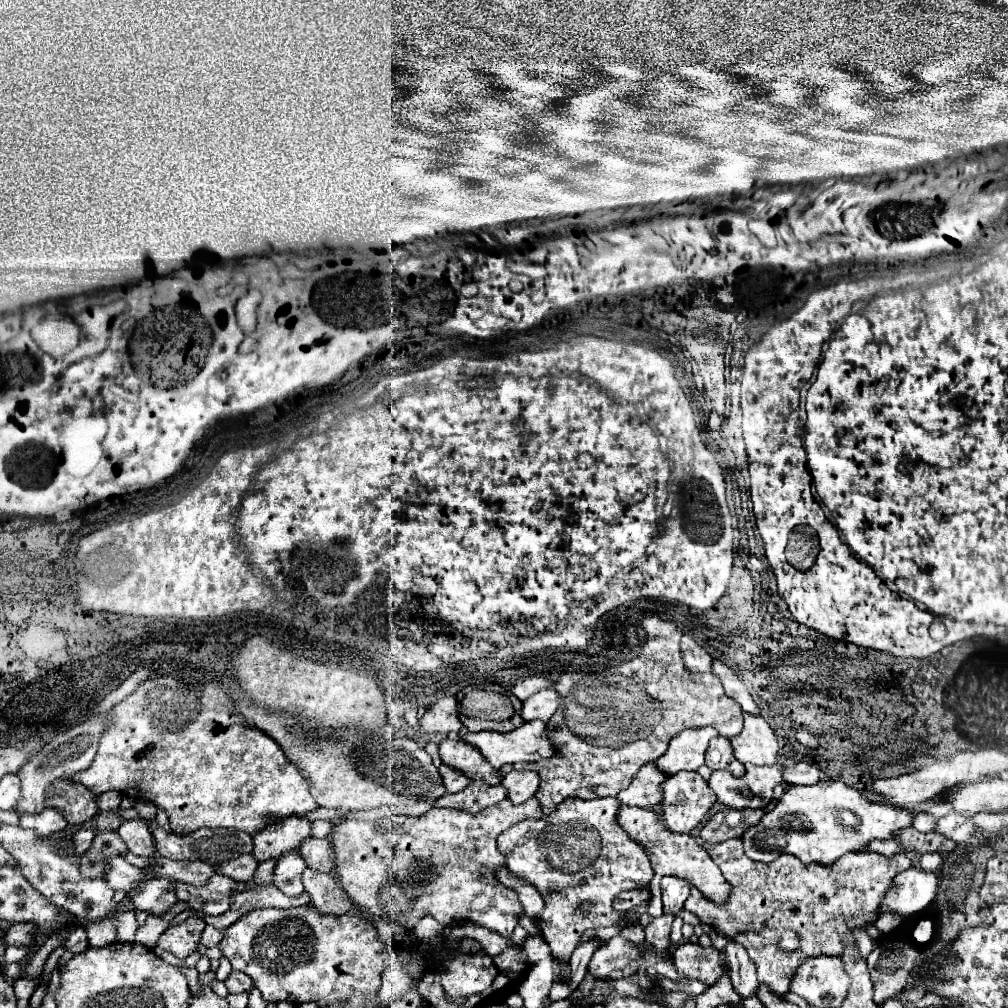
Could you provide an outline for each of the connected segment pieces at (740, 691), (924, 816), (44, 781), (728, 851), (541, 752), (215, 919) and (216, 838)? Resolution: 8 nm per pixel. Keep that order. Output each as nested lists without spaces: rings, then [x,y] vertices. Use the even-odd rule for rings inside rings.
[[[714,660],[714,666],[712,666],[712,674],[716,674],[720,680],[722,680],[722,686],[724,686],[724,692],[734,698],[738,704],[742,704],[742,710],[752,714],[752,716],[760,716],[760,710],[748,690],[748,686],[738,678],[738,674],[726,666],[722,660]]]
[[[920,812],[918,820],[914,820],[914,828],[920,830],[920,832],[930,832],[930,830],[936,828],[936,818],[932,814],[928,814],[928,812]]]
[[[106,716],[88,718],[86,722],[54,736],[38,754],[32,756],[32,760],[28,760],[28,764],[24,764],[18,770],[18,778],[22,782],[22,786],[20,786],[22,798],[16,804],[18,814],[40,814],[46,808],[44,806],[46,788],[54,780],[70,780],[72,772],[80,772],[80,770],[88,768],[88,764],[92,764],[92,760],[96,756],[96,744],[100,742],[100,732],[104,732],[104,720],[106,720]]]
[[[740,838],[720,844],[700,840],[700,848],[706,850],[716,862],[732,890],[724,904],[716,904],[690,886],[690,896],[684,908],[696,914],[702,924],[724,934],[728,940],[742,944],[752,962],[756,960],[754,956],[760,954],[764,962],[762,968],[770,976],[758,976],[758,980],[780,994],[788,992],[788,980],[792,980],[792,976],[778,976],[776,942],[784,928],[800,934],[800,952],[794,952],[792,956],[798,964],[808,956],[842,956],[844,936],[854,936],[856,930],[866,930],[870,924],[874,924],[872,920],[878,916],[880,896],[884,896],[896,874],[912,866],[912,860],[906,854],[886,858],[876,852],[844,856],[832,868],[800,864],[800,860],[794,856],[780,856],[774,862],[764,864],[746,856]]]
[[[530,720],[524,722],[520,728],[502,734],[502,732],[464,732],[460,736],[462,740],[466,740],[468,744],[480,748],[482,756],[486,756],[486,760],[494,766],[494,768],[502,768],[504,764],[516,764],[516,762],[538,762],[544,758],[554,758],[558,756],[558,748],[556,744],[548,738],[546,734],[546,722],[542,720]]]
[[[228,910],[228,912],[224,912],[222,916],[204,916],[204,922],[206,922],[206,924],[210,924],[210,926],[214,926],[214,928],[224,930],[224,928],[228,928],[230,924],[234,924],[234,922],[236,922],[236,918],[240,918],[240,916],[244,916],[244,912]]]
[[[157,827],[153,831],[153,836],[156,850],[163,857],[174,858],[174,860],[200,860],[214,866],[234,860],[236,856],[242,856],[242,854],[252,854],[252,848],[254,848],[252,836],[234,828],[200,828],[187,836],[177,836],[171,831]]]

